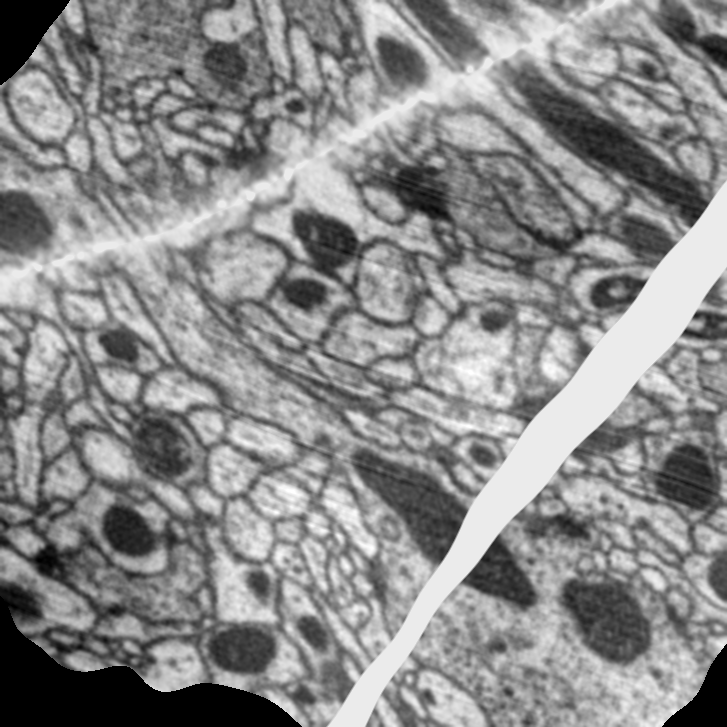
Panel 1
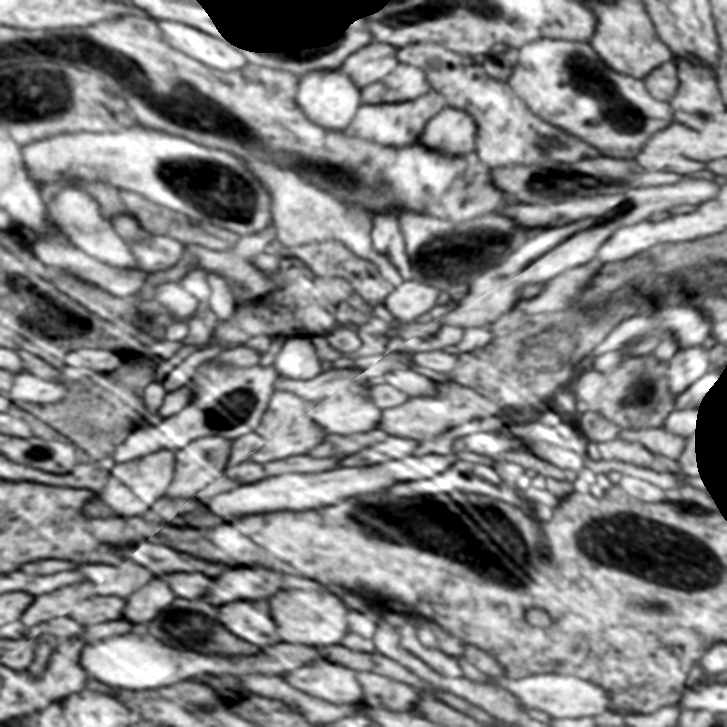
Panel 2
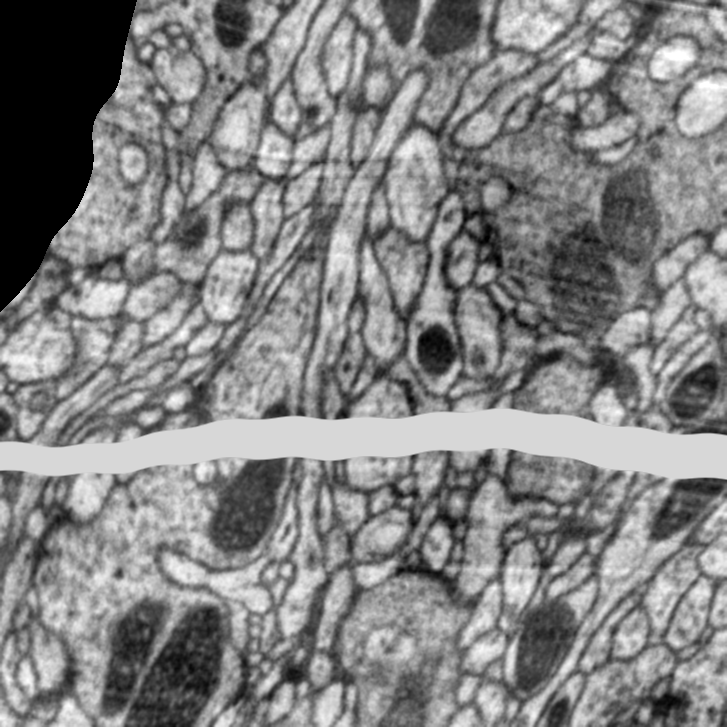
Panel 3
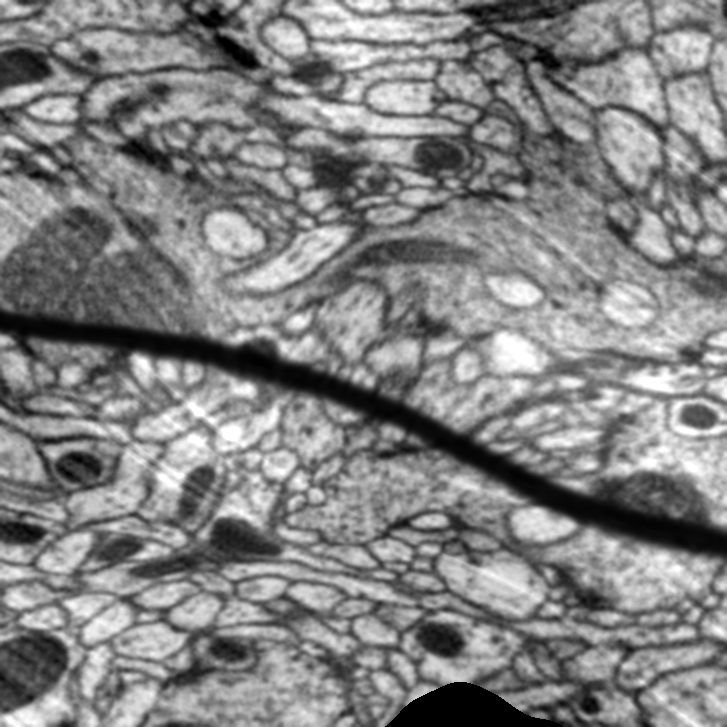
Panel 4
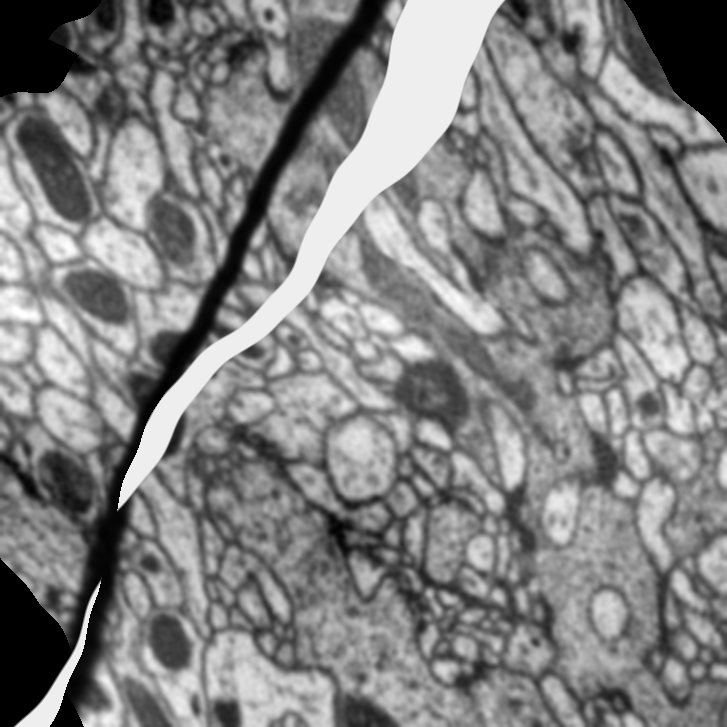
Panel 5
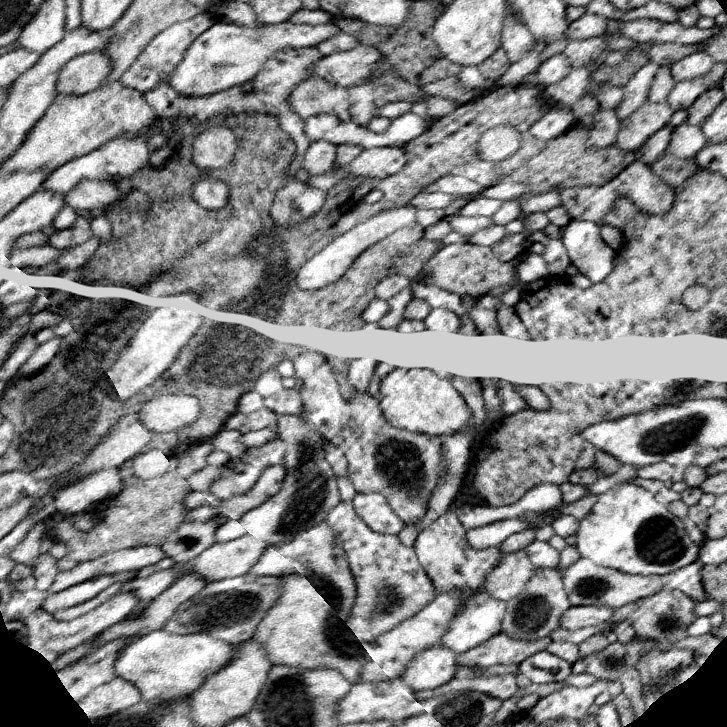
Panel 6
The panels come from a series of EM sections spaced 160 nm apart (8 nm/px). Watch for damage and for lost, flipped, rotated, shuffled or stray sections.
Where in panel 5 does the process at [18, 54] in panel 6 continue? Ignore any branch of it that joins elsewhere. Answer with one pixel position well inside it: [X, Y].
[585, 34]

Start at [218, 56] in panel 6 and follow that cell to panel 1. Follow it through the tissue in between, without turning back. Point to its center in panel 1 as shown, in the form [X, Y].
[696, 156]

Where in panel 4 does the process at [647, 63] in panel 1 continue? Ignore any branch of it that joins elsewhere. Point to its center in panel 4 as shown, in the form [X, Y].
[367, 0]

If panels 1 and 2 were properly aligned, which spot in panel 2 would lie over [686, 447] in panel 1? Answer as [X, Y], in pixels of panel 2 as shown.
[628, 353]

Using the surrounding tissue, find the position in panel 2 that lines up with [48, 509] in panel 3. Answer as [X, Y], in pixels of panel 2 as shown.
[586, 725]

